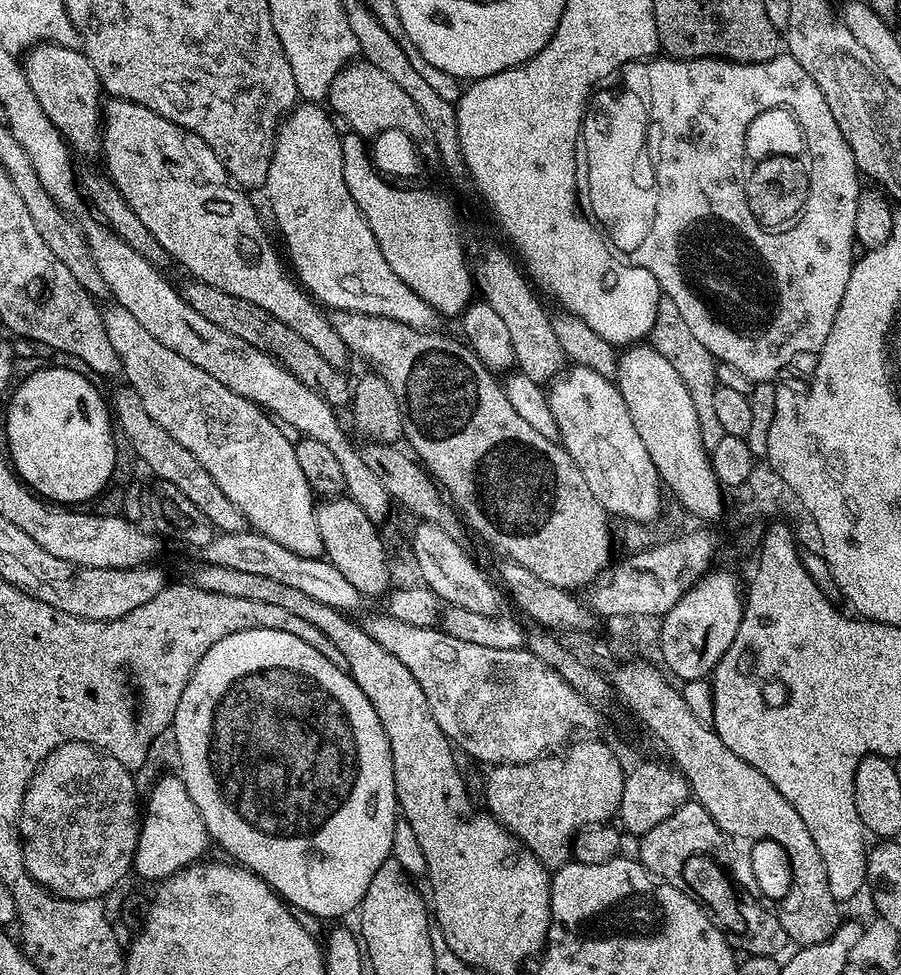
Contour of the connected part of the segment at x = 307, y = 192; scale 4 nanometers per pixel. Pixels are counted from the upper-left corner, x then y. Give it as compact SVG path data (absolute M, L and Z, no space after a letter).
M300 102L283 117L276 133L276 153L270 162L266 189L272 216L288 247L287 259L290 264L292 259L291 267L294 272L296 267L295 275L299 283L325 309L381 316L421 330L435 329L438 313L422 298L418 298L418 294L414 294L414 290L410 290L410 286L406 286L406 282L402 282L394 270L390 270L390 262L386 262L386 257L382 255L378 238L374 238L362 210L358 210L358 202L350 198L346 174L342 174L342 136L336 133L331 119L333 117L327 107L319 103Z

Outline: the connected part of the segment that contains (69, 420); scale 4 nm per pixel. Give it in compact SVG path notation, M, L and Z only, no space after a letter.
M40 366L37 372L30 373L21 384L19 381L11 389L6 404L8 417L4 420L4 432L8 435L7 455L16 475L33 493L61 506L84 506L87 500L94 499L107 486L116 468L114 416L109 405L108 408L104 405L99 390L87 380L89 377L83 371L46 367L50 366Z

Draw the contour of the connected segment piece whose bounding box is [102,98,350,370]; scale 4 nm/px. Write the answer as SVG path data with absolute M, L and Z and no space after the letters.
M112 98L102 108L103 156L105 164L103 167L106 169L108 179L112 181L112 185L122 194L122 198L126 198L130 210L134 210L134 214L138 214L138 222L142 222L142 226L146 226L146 230L150 230L150 234L154 234L154 238L158 238L158 246L162 246L162 250L166 250L173 261L177 260L189 272L187 274L189 277L206 282L210 286L218 286L222 290L226 290L226 294L234 294L234 298L246 298L246 302L254 302L254 306L262 306L262 310L266 310L266 314L270 314L274 318L278 318L278 322L290 326L290 330L294 330L294 334L302 334L302 338L306 342L310 342L310 346L314 346L314 350L318 350L318 354L322 354L322 358L326 358L326 362L330 362L330 366L341 370L347 369L346 366L348 360L350 361L350 353L346 342L342 342L338 330L334 330L334 326L331 319L326 315L325 309L290 275L282 256L282 261L280 261L280 256L276 253L276 248L272 245L272 240L268 237L267 230L260 225L260 216L256 213L256 208L252 205L251 198L248 197L251 195L245 194L239 187L229 183L230 177L228 172L214 154L214 150L210 150L210 146L206 146L206 142L202 142L202 138L198 138L186 128L180 128L173 120L167 120L166 117L160 116L144 104L135 104L129 100Z

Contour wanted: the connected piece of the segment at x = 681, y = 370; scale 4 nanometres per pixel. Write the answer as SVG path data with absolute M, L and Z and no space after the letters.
M661 295L658 302L658 314L654 314L650 343L654 350L658 350L658 354L662 354L662 358L666 358L666 362L670 362L670 366L674 366L674 370L678 370L678 378L686 382L686 390L690 390L690 399L694 401L694 410L698 414L700 437L705 448L710 450L718 446L718 442L722 442L725 435L714 411L714 390L718 386L716 379L718 361L710 354L710 350L706 350L706 346L702 346L702 342L698 342L698 338L694 338L694 333L691 332L690 326L686 326L678 306L674 306L674 302L670 302L666 295Z

